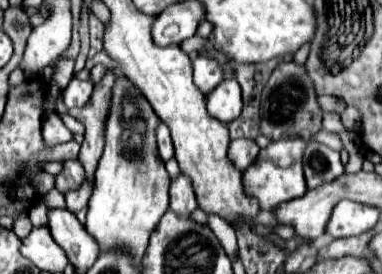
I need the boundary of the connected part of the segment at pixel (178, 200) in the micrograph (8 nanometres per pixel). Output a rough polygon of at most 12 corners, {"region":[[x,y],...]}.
{"region":[[187,175],[171,181],[171,209],[189,217],[197,207]]}

